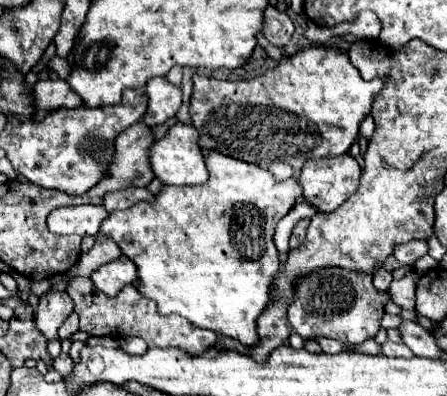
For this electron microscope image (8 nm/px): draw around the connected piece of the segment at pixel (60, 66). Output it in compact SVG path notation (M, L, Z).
M53 56L49 62L47 62L47 66L51 68L51 70L55 70L57 74L59 74L59 78L65 78L67 74L69 74L69 66L67 66L67 62L63 60L63 58L59 58L59 56Z

